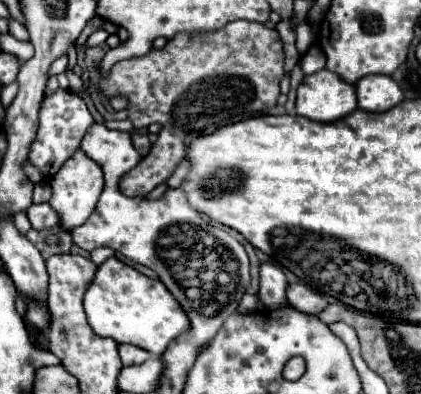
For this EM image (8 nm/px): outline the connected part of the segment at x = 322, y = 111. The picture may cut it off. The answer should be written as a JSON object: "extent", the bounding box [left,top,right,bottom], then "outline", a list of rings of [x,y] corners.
{"extent":[296,69,356,121],"outline":[[[328,69],[306,75],[298,87],[296,113],[312,121],[338,121],[352,113],[356,107],[356,85],[342,81]]]}

